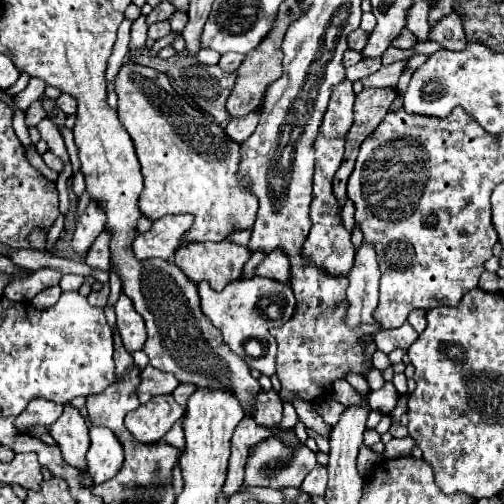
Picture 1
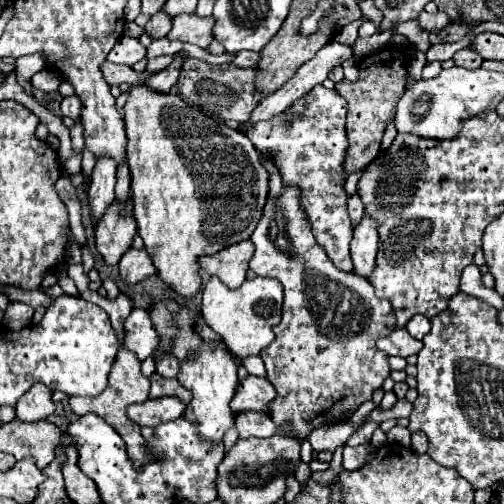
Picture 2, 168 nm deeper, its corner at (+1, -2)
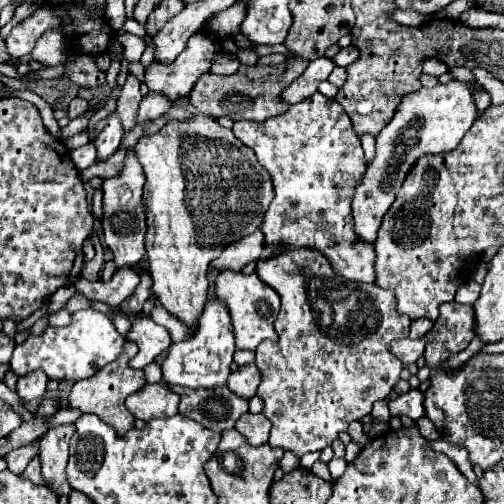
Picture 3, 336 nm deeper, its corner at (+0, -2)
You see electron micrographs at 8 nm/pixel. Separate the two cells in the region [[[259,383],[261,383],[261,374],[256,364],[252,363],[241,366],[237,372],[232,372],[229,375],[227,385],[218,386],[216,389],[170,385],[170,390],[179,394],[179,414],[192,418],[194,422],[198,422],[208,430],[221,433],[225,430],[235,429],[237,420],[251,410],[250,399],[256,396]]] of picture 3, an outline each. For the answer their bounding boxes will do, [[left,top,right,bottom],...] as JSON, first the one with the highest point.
[[227,363,261,401],[170,385,251,433]]

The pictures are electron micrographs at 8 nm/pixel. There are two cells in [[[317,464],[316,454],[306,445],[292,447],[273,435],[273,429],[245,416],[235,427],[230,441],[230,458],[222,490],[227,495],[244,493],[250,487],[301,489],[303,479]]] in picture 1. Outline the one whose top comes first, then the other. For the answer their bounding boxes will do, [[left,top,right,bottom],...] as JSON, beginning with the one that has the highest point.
[[222,416,273,495],[240,435,317,493]]

